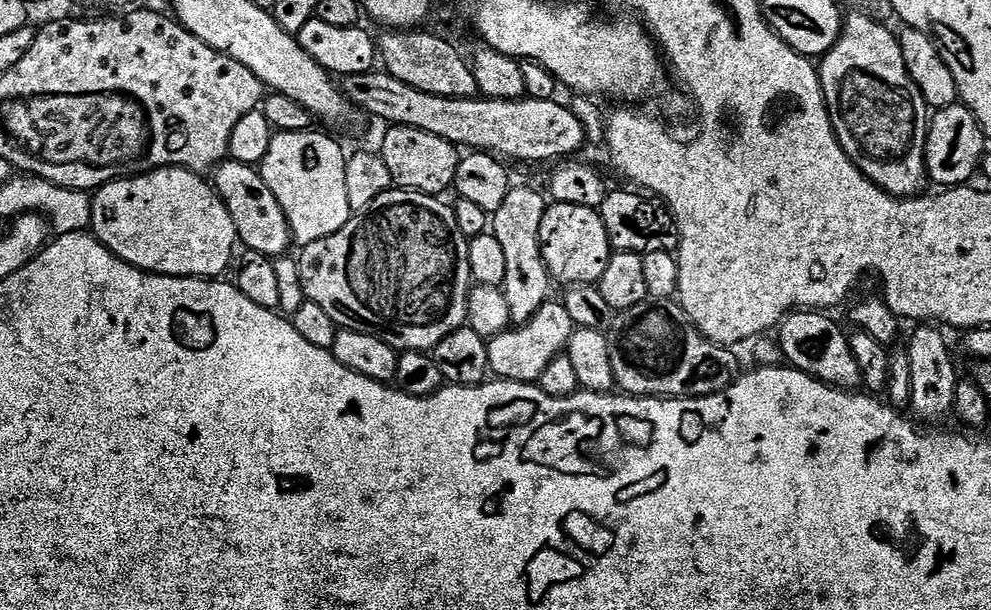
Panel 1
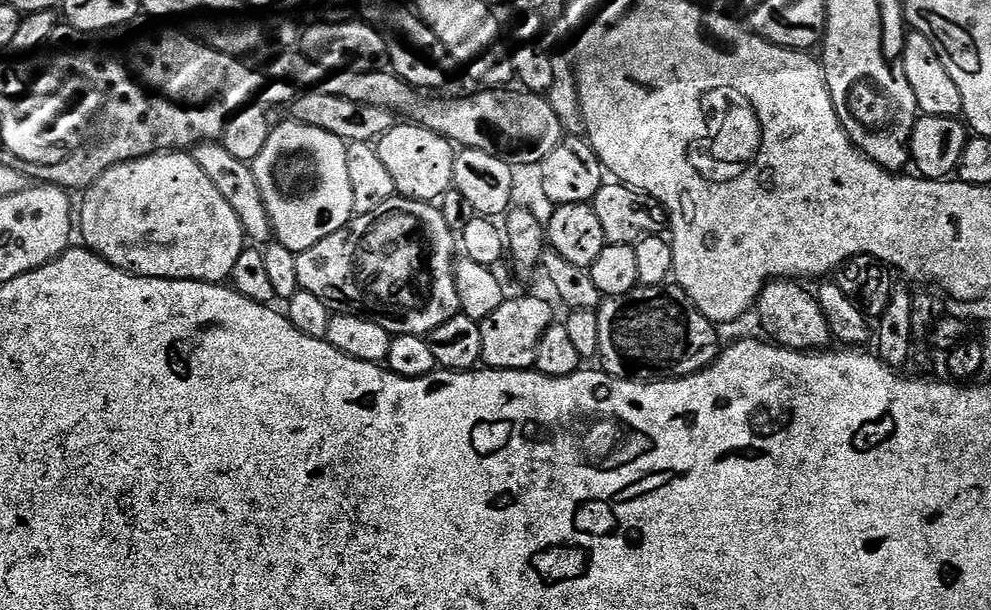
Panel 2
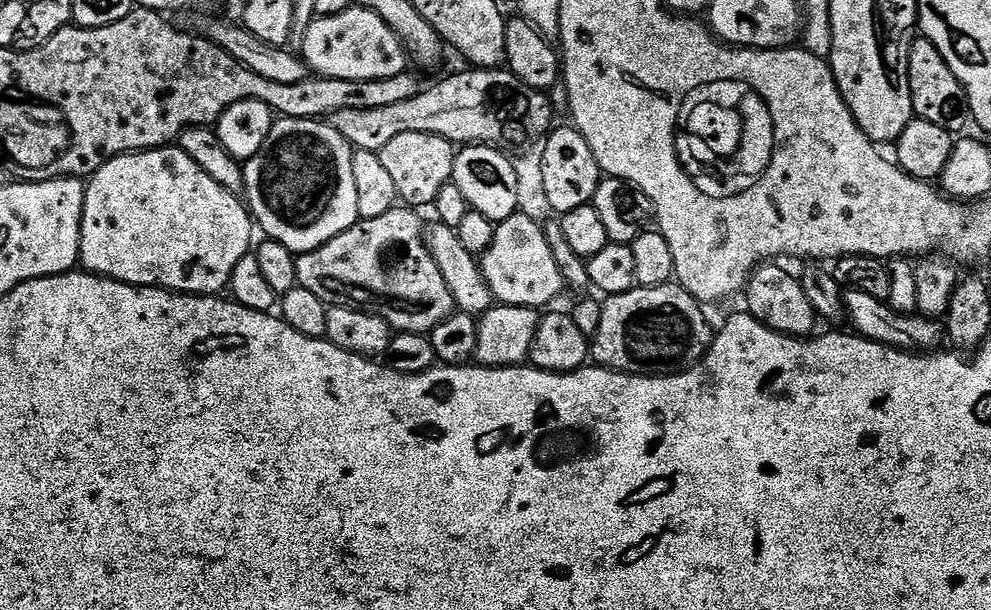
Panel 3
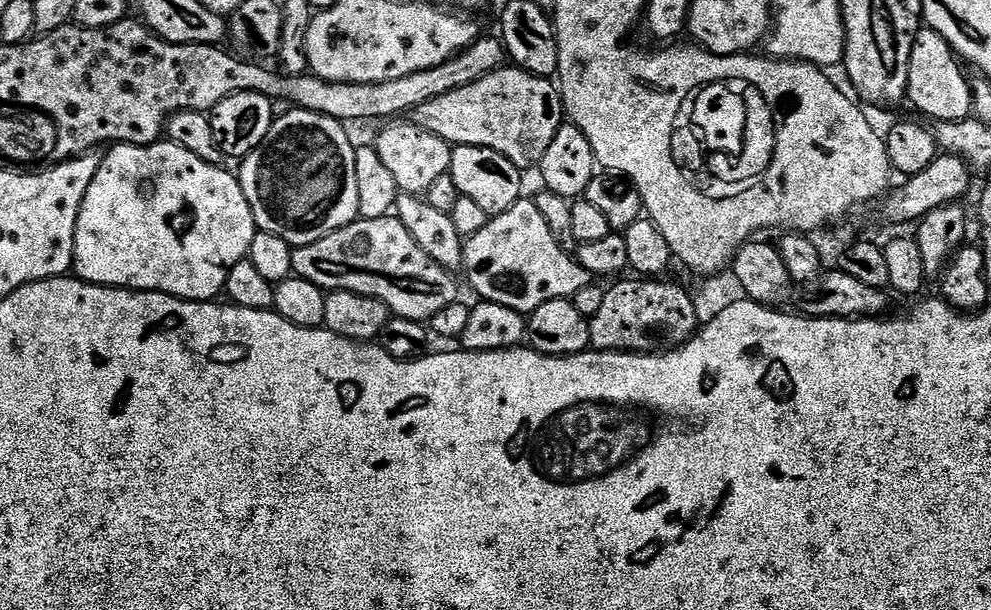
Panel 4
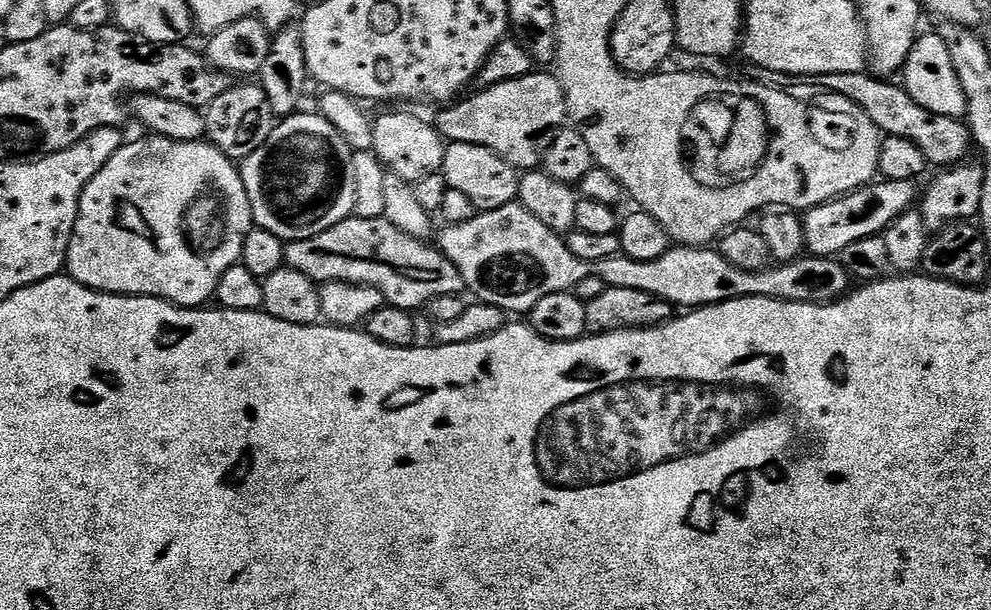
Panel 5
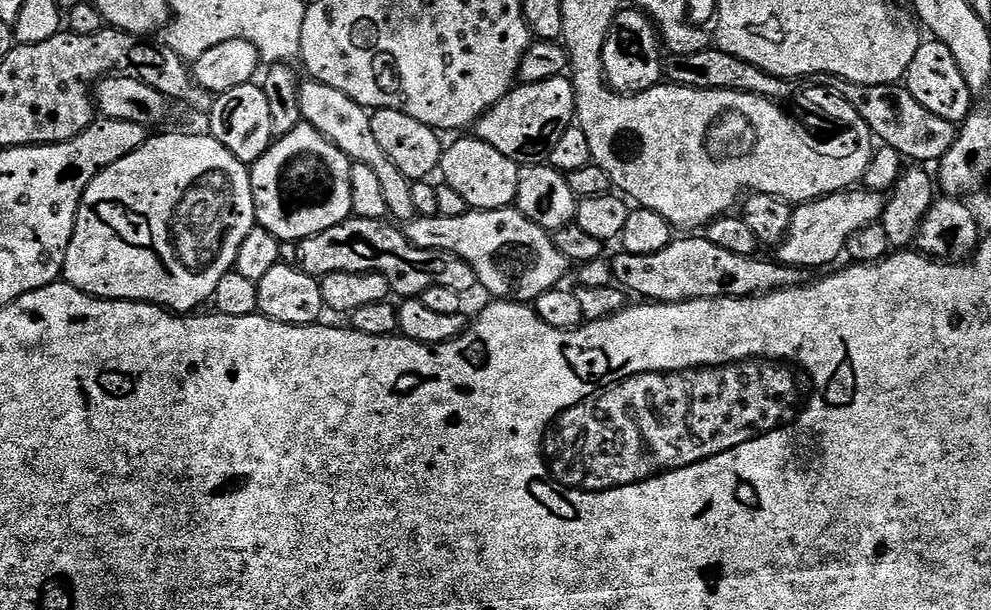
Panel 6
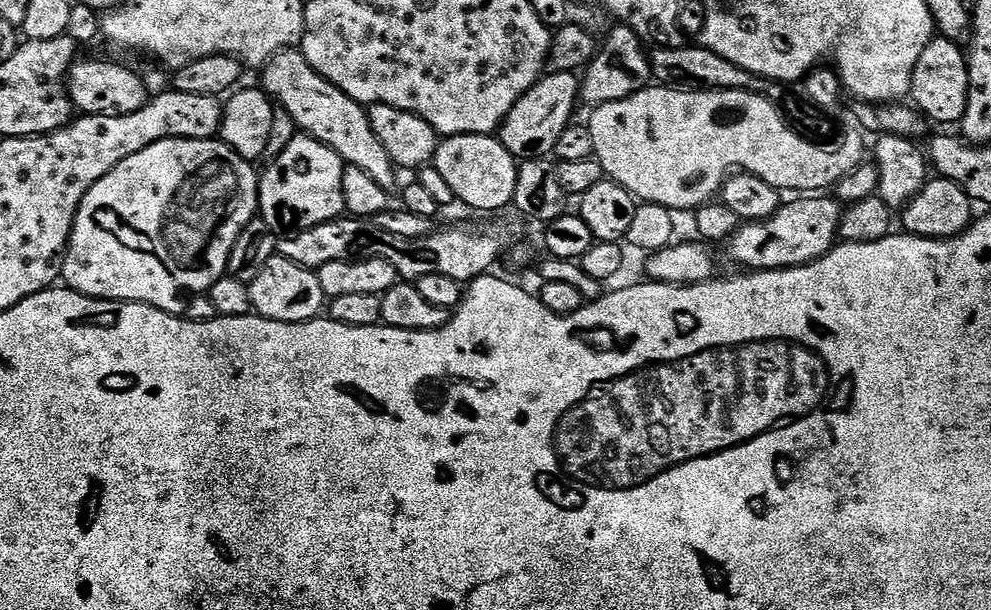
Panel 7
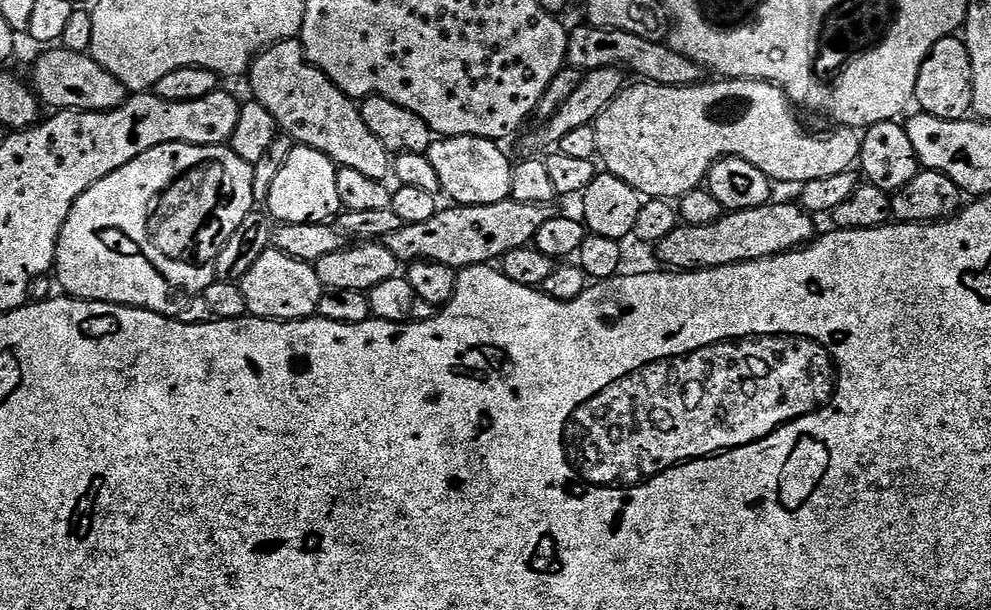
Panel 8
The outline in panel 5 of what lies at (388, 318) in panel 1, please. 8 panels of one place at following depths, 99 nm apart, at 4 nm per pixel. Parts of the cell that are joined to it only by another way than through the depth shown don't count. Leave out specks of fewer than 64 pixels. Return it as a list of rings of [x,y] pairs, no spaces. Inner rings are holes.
[[[349,218],[338,222],[338,226],[330,226],[330,230],[314,238],[291,241],[284,250],[284,263],[287,267],[306,274],[306,278],[315,280],[317,285],[341,280],[347,284],[374,286],[382,290],[385,301],[394,308],[423,309],[434,298],[458,296],[465,291],[462,274],[454,266],[454,262],[444,257],[439,247],[410,238],[410,234],[398,230],[398,226],[383,218],[379,220]]]

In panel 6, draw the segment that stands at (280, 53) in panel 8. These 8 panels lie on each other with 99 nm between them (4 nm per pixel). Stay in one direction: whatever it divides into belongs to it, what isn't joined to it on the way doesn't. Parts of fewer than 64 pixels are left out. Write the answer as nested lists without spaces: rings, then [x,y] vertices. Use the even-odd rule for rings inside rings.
[[[314,79],[301,83],[300,105],[302,106],[302,114],[304,115],[303,123],[309,124],[314,130],[321,132],[331,144],[338,146],[338,150],[345,152],[349,160],[370,166],[370,170],[374,170],[374,174],[378,174],[378,183],[382,185],[382,194],[386,194],[388,216],[393,221],[407,222],[416,219],[417,214],[414,210],[414,201],[410,198],[413,181],[408,180],[406,174],[402,174],[402,170],[398,170],[398,166],[394,166],[394,162],[390,162],[390,158],[386,158],[382,146],[378,146],[378,141],[374,138],[369,109],[363,108],[358,102],[354,102],[350,98],[346,98],[346,94],[342,94],[342,90],[334,90],[334,86],[320,84]]]

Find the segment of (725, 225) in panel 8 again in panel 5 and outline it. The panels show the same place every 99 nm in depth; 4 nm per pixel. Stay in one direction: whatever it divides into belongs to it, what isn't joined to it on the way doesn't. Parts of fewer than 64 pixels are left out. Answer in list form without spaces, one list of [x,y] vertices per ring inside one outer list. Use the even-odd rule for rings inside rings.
[[[880,178],[847,196],[837,196],[829,204],[807,209],[802,216],[805,249],[813,256],[836,258],[842,250],[846,250],[846,246],[854,246],[854,242],[879,237],[903,212],[917,203],[916,187],[918,184],[914,180],[894,182]]]

